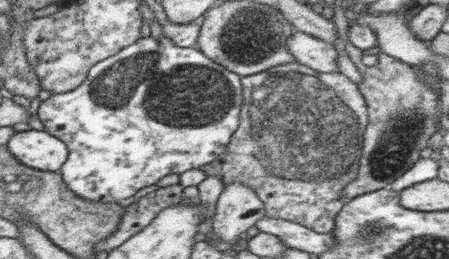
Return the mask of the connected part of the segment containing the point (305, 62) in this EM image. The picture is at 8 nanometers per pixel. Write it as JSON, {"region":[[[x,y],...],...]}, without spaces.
{"region":[[[295,31],[287,42],[287,51],[303,66],[322,73],[337,72],[336,60],[340,52],[331,43],[317,39],[312,35]]]}

